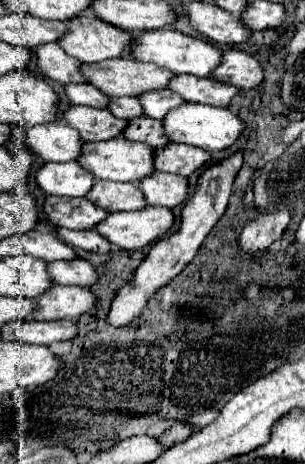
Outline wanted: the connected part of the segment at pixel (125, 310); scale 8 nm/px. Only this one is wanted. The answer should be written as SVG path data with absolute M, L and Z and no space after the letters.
M236 152L230 158L226 158L224 162L214 164L214 166L210 166L210 168L204 170L204 174L198 180L198 186L196 186L194 196L188 200L188 204L182 210L180 230L174 232L174 234L168 234L162 240L158 240L152 246L152 250L148 252L148 256L142 260L142 264L138 266L134 278L132 278L134 282L130 282L130 284L126 284L124 288L118 290L118 296L114 298L112 308L110 308L110 314L108 314L110 316L108 322L112 326L116 326L116 328L118 326L124 326L130 320L134 320L136 316L140 316L142 310L148 304L148 298L154 296L154 292L158 288L166 286L174 276L178 276L184 270L184 266L196 256L196 252L202 246L204 238L210 234L210 230L214 228L214 224L220 220L220 216L224 214L224 210L228 206L232 184L234 184L234 178L236 178L240 166L242 166L242 154Z

